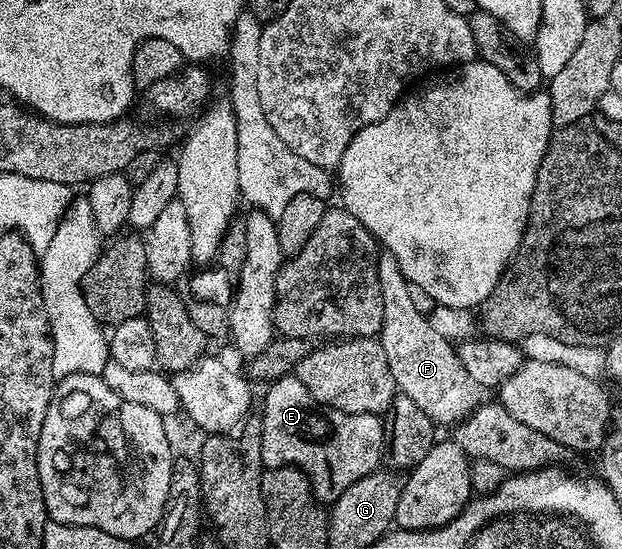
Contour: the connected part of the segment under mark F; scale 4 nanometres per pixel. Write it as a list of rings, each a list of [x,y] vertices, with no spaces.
[[[379,252],[378,274],[380,295],[384,295],[384,323],[380,340],[384,355],[388,355],[388,367],[392,367],[394,382],[398,384],[398,393],[412,399],[424,415],[434,420],[435,426],[457,426],[487,400],[487,386],[476,383],[476,379],[468,375],[457,348],[432,328],[425,312],[418,310],[421,308],[419,302],[412,299],[411,284],[392,254]]]

